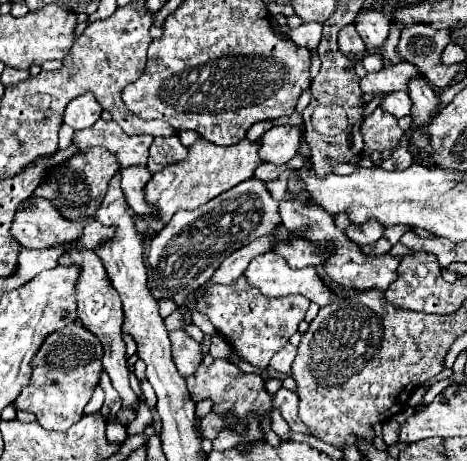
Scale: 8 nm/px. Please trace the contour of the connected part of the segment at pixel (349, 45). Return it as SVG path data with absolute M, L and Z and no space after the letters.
M344 25L342 31L338 33L338 45L340 45L340 51L346 55L346 57L352 57L352 55L364 55L366 51L366 45L364 41L358 37L358 31L354 25Z

